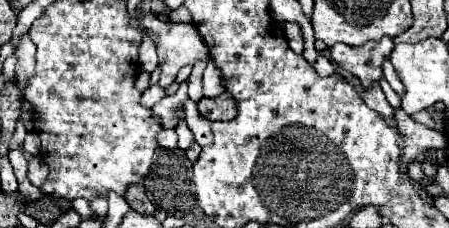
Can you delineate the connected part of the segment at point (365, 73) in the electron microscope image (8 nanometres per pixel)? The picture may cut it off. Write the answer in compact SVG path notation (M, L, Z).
M383 38L381 42L367 42L363 46L347 46L333 44L329 48L331 60L339 64L343 70L357 76L363 88L369 88L373 82L381 78L381 62L393 50L393 40Z

